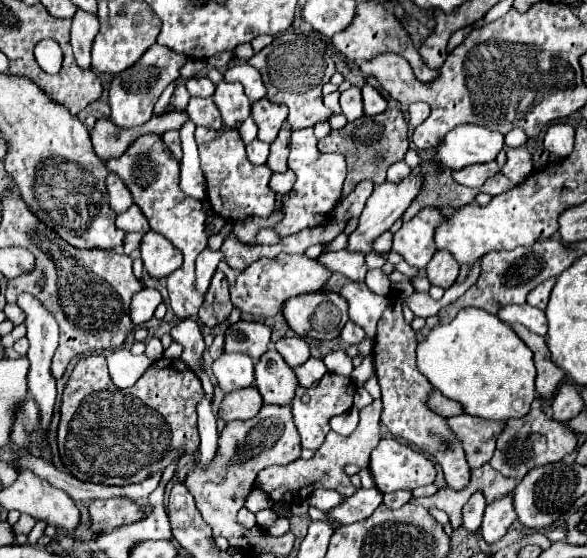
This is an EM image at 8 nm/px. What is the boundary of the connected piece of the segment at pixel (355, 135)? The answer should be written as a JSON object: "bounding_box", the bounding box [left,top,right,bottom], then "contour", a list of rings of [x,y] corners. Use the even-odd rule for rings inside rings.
{"bounding_box":[319,108,409,196],"contour":[[[387,108],[383,114],[377,116],[363,116],[353,122],[347,122],[341,130],[333,130],[325,138],[319,140],[321,150],[331,150],[331,152],[343,152],[347,156],[347,180],[343,184],[343,196],[347,196],[361,180],[373,180],[375,184],[385,182],[387,168],[393,162],[403,160],[407,148],[409,148],[409,138],[407,138],[407,124],[403,118],[403,112],[399,108]],[[375,152],[383,152],[383,158],[387,164],[371,164],[371,156]]]}

